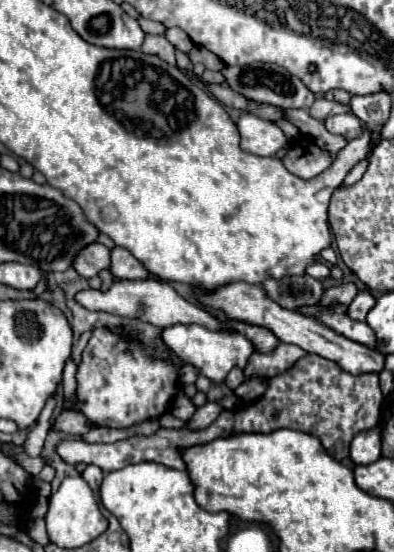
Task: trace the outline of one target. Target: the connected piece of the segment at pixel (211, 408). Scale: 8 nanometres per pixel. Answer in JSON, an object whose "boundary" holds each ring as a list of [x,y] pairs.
{"boundary":[[[206,403],[204,407],[200,407],[194,417],[190,419],[190,429],[204,429],[210,423],[216,421],[216,417],[224,411],[224,407],[220,403]]]}

